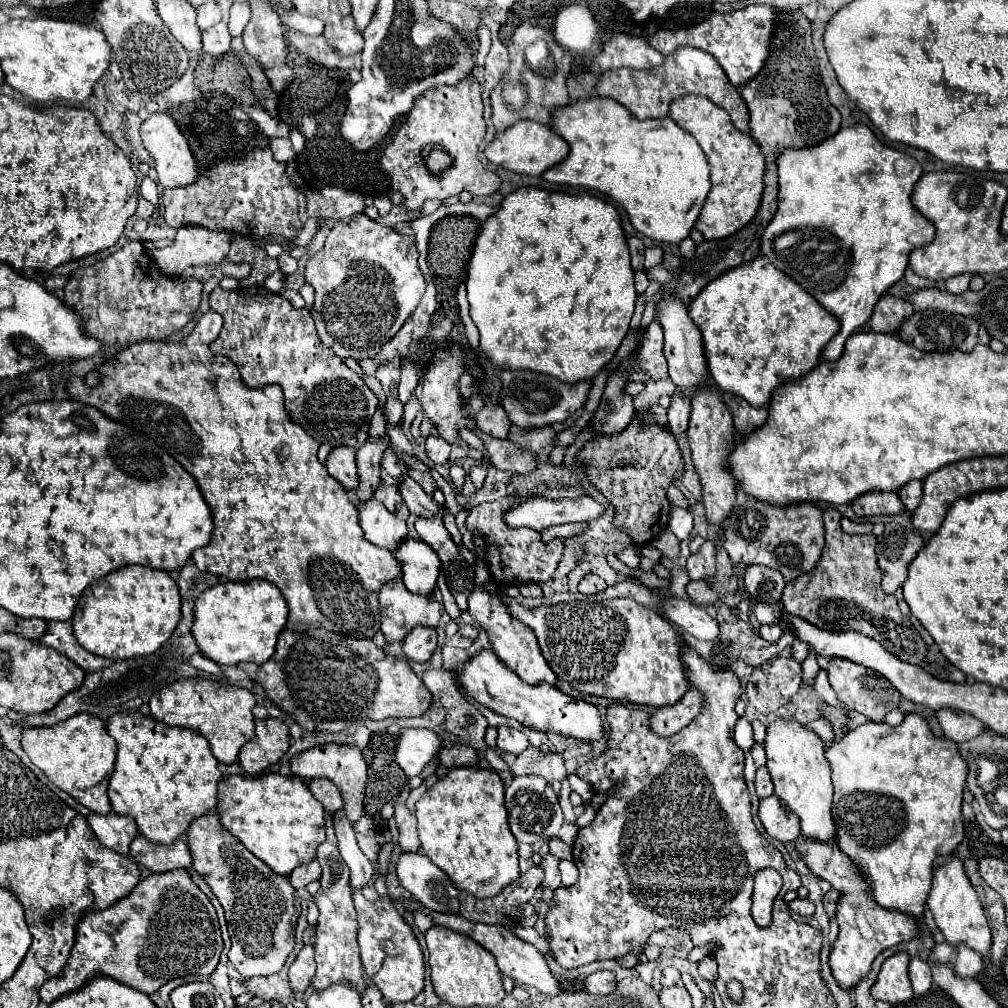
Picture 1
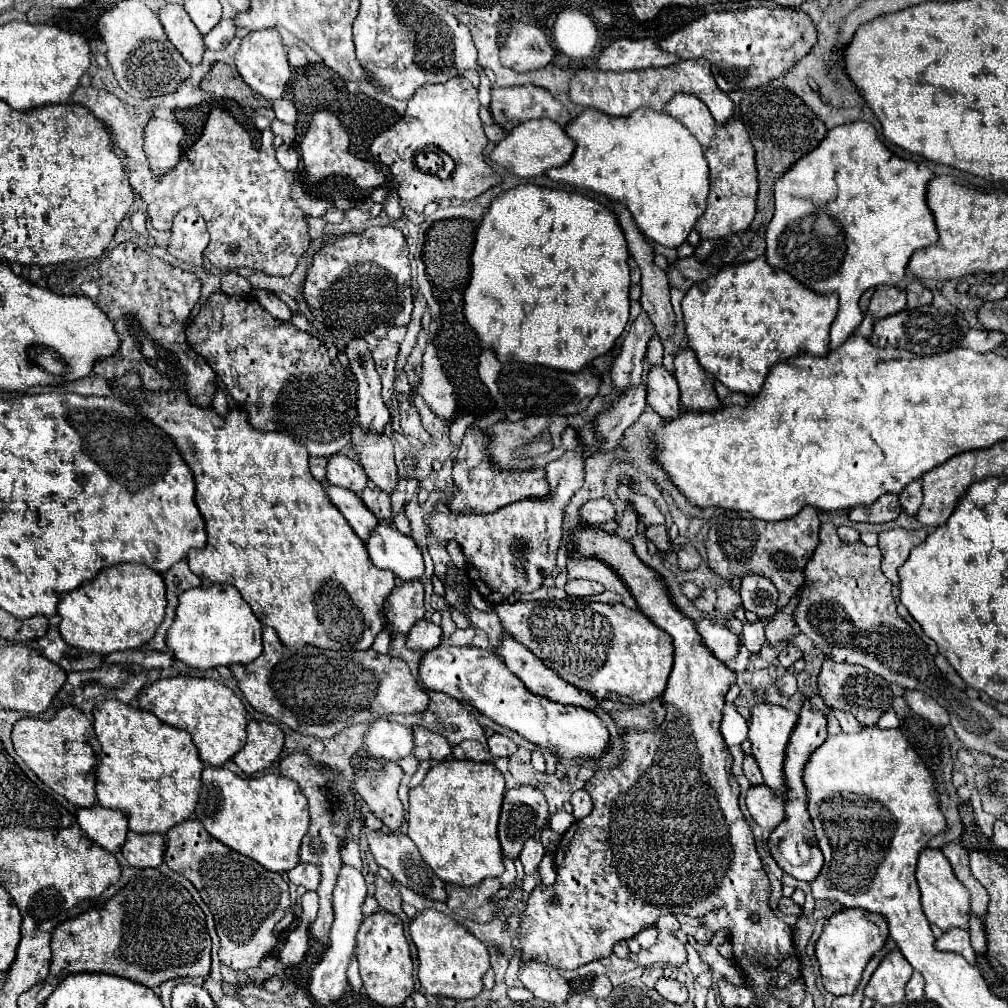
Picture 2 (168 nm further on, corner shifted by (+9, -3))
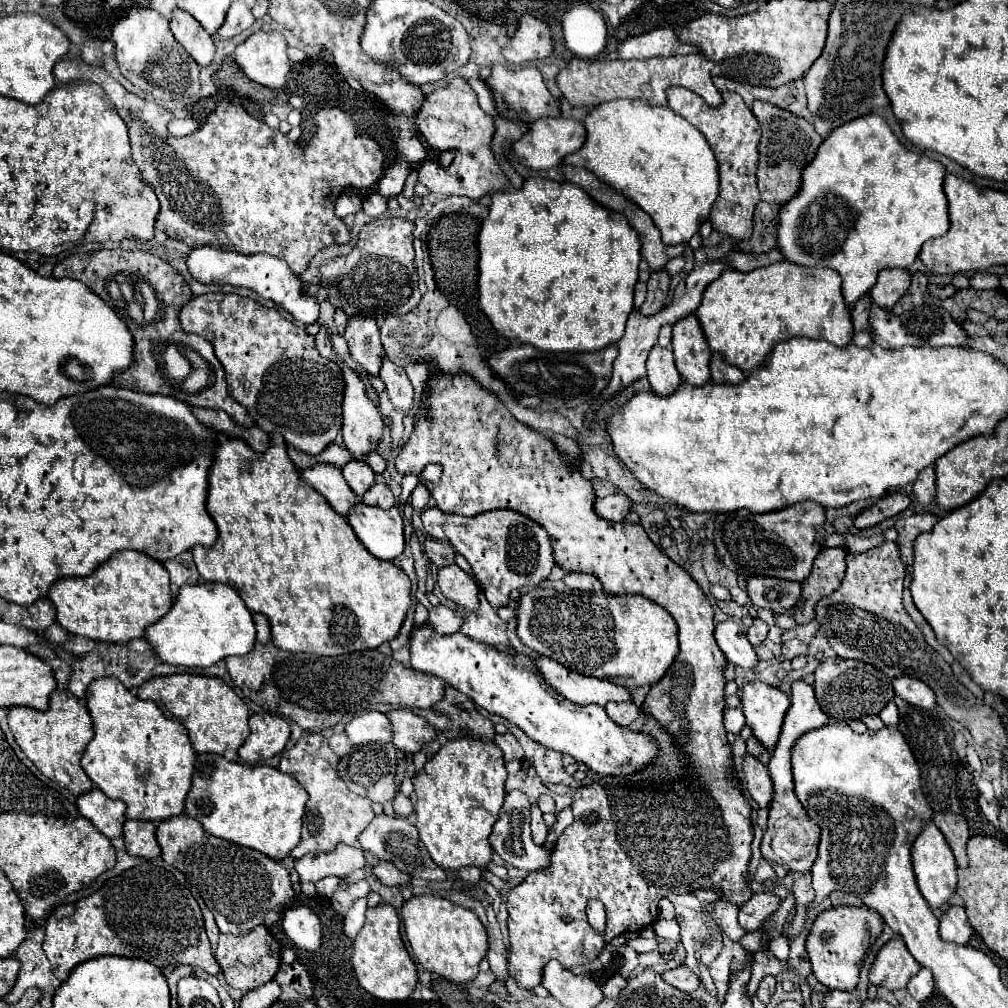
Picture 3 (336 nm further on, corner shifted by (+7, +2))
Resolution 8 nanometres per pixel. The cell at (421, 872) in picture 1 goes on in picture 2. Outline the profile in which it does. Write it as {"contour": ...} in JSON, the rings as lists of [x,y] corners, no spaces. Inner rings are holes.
{"contour":[[[377,830],[377,832],[367,832],[367,842],[369,842],[369,850],[371,850],[377,866],[387,868],[399,884],[415,890],[417,894],[421,894],[425,898],[445,902],[445,882],[441,878],[437,878],[433,874],[433,870],[423,862],[417,846],[411,842],[411,838],[407,834],[395,834],[395,832],[385,834],[385,832]]]}

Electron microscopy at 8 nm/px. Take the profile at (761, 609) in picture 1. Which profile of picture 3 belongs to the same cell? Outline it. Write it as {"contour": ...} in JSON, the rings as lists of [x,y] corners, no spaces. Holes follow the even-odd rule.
{"contour":[[[803,501],[797,505],[791,505],[781,511],[771,513],[751,513],[747,509],[739,509],[735,513],[719,513],[715,517],[715,551],[717,559],[737,573],[751,575],[763,575],[763,577],[779,577],[787,581],[803,581],[811,573],[811,565],[819,551],[825,545],[825,507],[813,501]]]}

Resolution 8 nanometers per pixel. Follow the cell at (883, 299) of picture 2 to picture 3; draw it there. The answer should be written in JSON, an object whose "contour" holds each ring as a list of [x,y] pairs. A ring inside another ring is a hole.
{"contour":[[[883,269],[879,273],[875,287],[871,289],[871,297],[881,309],[891,311],[893,305],[909,289],[909,283],[911,283],[911,275],[907,269]]]}

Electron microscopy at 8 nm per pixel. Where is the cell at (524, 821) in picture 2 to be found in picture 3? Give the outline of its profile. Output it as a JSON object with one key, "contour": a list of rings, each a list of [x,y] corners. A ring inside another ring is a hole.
{"contour":[[[515,789],[511,793],[507,793],[505,797],[505,805],[501,809],[499,821],[493,825],[493,833],[489,837],[491,847],[497,855],[501,855],[501,859],[513,867],[525,869],[529,873],[537,873],[537,871],[545,871],[549,867],[551,850],[545,850],[544,847],[537,847],[531,839],[531,831],[529,831],[529,811],[531,811],[531,803],[529,797]]]}

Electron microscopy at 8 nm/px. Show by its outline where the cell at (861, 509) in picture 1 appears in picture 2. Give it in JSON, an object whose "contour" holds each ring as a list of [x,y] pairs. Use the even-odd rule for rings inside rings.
{"contour":[[[885,494],[877,502],[869,506],[855,506],[849,512],[849,518],[853,522],[871,522],[871,524],[881,524],[881,522],[891,522],[899,516],[901,506],[897,494]]]}

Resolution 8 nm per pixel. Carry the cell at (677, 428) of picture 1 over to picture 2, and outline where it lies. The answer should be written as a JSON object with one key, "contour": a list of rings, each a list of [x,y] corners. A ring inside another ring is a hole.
{"contour":[[[663,364],[651,368],[647,374],[647,402],[663,420],[677,418],[681,410],[677,380]]]}

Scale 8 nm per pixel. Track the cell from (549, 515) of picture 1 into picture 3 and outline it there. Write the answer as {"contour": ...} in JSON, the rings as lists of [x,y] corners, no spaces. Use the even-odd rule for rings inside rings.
{"contour":[[[621,493],[607,495],[595,501],[595,513],[607,521],[625,521],[629,509],[631,509],[631,499]]]}

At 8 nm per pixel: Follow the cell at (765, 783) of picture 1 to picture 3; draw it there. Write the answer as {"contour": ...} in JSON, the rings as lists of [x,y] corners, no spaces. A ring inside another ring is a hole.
{"contour":[[[749,737],[747,739],[747,755],[751,755],[751,757],[755,757],[755,759],[759,759],[765,767],[767,767],[767,763],[769,763],[769,753],[767,753],[767,749],[763,749],[763,745],[755,739],[755,737]]]}

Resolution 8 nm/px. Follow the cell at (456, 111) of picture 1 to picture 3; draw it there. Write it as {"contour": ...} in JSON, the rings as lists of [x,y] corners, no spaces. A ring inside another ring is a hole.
{"contour":[[[453,77],[441,89],[425,95],[423,105],[415,117],[417,129],[423,135],[425,143],[435,151],[457,151],[453,163],[445,169],[435,159],[423,161],[419,165],[419,183],[423,183],[429,191],[441,195],[465,195],[471,199],[481,199],[491,191],[507,191],[509,179],[499,169],[493,153],[491,153],[491,139],[493,139],[493,117],[489,117],[477,103],[477,95],[471,89],[465,77]]]}

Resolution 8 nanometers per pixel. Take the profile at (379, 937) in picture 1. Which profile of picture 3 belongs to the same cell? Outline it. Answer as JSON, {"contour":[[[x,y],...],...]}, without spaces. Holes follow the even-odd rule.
{"contour":[[[391,905],[367,909],[367,921],[353,945],[351,963],[359,985],[381,1001],[405,1001],[413,995],[417,985],[417,969],[403,945],[399,923],[399,915]]]}

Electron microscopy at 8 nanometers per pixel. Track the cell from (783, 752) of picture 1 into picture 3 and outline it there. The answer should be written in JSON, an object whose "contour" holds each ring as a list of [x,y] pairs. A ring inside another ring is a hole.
{"contour":[[[751,681],[741,691],[741,711],[747,717],[747,725],[769,753],[773,753],[777,745],[789,705],[791,701],[785,693],[761,681]]]}

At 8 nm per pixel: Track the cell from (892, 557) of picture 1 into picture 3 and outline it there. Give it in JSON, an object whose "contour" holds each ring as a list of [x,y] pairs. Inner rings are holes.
{"contour":[[[923,513],[923,515],[911,515],[911,517],[901,517],[897,523],[895,523],[895,529],[899,533],[899,541],[897,541],[897,547],[899,547],[899,557],[905,565],[911,565],[913,563],[913,541],[917,539],[919,533],[925,533],[925,531],[931,531],[933,525],[937,523],[939,517],[931,515],[931,513]]]}

